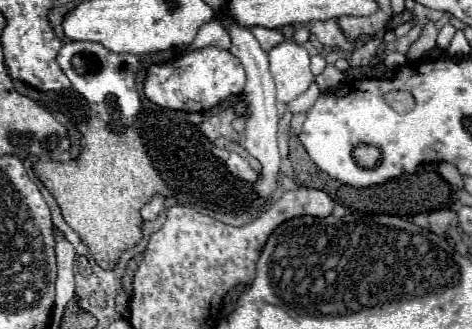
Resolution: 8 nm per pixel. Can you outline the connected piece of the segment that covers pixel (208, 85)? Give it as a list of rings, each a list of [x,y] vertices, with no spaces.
[[[205,47],[199,51],[189,51],[187,55],[167,65],[149,67],[143,93],[149,101],[161,107],[177,111],[209,111],[229,95],[239,95],[243,91],[243,85],[245,85],[245,71],[241,61],[237,61],[237,57],[231,51]]]

